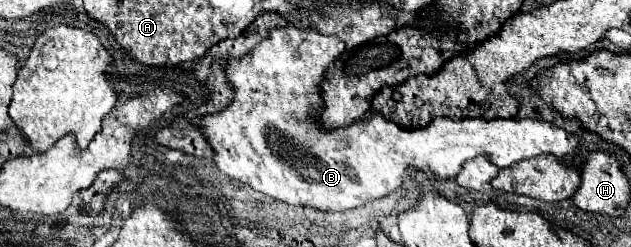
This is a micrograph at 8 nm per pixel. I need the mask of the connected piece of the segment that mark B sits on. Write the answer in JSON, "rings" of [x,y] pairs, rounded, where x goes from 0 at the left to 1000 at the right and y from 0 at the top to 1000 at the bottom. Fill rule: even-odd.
{"rings":[[[439,109],[429,117],[423,158],[414,166],[401,206],[382,239],[360,239],[357,312],[369,352],[369,409],[347,457],[322,466],[309,482],[309,514],[325,547],[338,603],[338,652],[344,684],[366,725],[376,725],[439,814],[477,838],[496,838],[512,862],[550,854],[582,830],[594,806],[607,806],[632,765],[655,692],[670,692],[689,725],[715,725],[727,700],[734,652],[750,636],[772,636],[788,676],[803,676],[810,660],[842,644],[851,628],[880,628],[892,660],[899,628],[908,628],[905,676],[921,668],[918,644],[918,563],[895,522],[880,514],[870,490],[851,482],[727,482],[686,474],[667,522],[635,522],[632,506],[607,482],[601,457],[578,457],[563,506],[550,522],[531,522],[531,538],[506,538],[493,506],[493,457],[506,441],[506,344],[512,336],[515,279],[525,247],[547,206],[547,182],[531,142],[512,142],[502,117],[468,117]]]}

